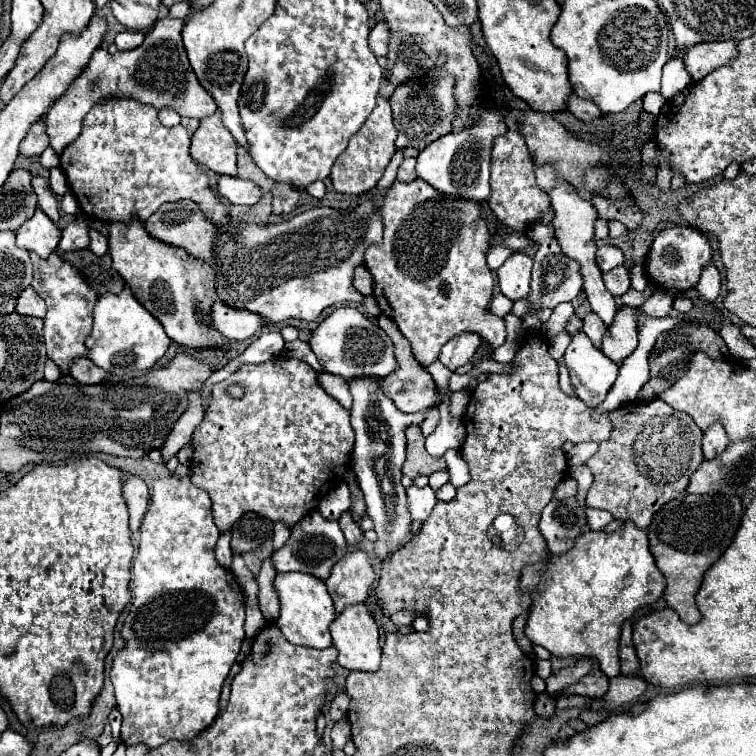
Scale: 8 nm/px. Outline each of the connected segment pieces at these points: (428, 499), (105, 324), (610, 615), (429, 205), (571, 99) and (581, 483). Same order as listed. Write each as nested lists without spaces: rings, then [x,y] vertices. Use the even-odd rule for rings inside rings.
[[[412,485],[412,487],[406,489],[406,495],[408,495],[408,507],[410,507],[412,519],[424,523],[424,521],[430,517],[434,505],[436,505],[436,495],[434,495],[434,491],[432,491],[430,487],[418,489],[418,487]]]
[[[124,287],[118,295],[102,293],[98,297],[98,303],[94,307],[94,327],[88,339],[88,359],[92,359],[114,377],[122,377],[126,373],[132,373],[134,369],[150,369],[156,361],[164,357],[170,343],[172,341],[166,335],[162,323],[136,301],[128,287]]]
[[[624,521],[622,527],[614,533],[602,533],[602,531],[588,531],[584,535],[580,535],[574,543],[574,547],[564,553],[564,555],[556,555],[552,557],[552,565],[545,563],[536,563],[530,565],[530,567],[524,567],[522,570],[522,591],[527,592],[533,598],[532,607],[530,607],[530,617],[528,617],[528,623],[526,623],[526,637],[534,643],[534,645],[542,645],[546,647],[552,655],[556,657],[594,657],[600,665],[600,669],[608,675],[608,677],[616,677],[620,675],[620,657],[618,657],[618,649],[620,649],[620,633],[622,633],[622,625],[626,619],[630,619],[638,609],[642,607],[650,607],[654,605],[666,591],[666,579],[664,575],[658,571],[656,563],[654,563],[654,557],[650,553],[650,547],[648,547],[648,533],[644,529],[638,529],[632,521]]]
[[[420,179],[410,183],[394,181],[382,205],[382,219],[384,239],[380,245],[368,249],[366,267],[372,273],[374,297],[382,313],[396,321],[402,335],[410,341],[416,361],[420,365],[434,363],[446,341],[462,331],[480,333],[494,349],[500,347],[506,339],[506,331],[504,319],[488,311],[494,293],[494,277],[486,265],[490,233],[486,221],[480,217],[480,205],[474,201],[444,197]]]
[[[574,93],[568,95],[566,99],[566,109],[580,121],[594,121],[596,117],[600,117],[600,109],[596,109],[596,105],[592,105],[590,101],[584,101],[580,97],[576,97]]]
[[[586,465],[582,467],[572,467],[572,477],[578,481],[578,493],[576,493],[576,501],[582,509],[586,509],[586,491],[592,485],[592,473],[586,469]]]

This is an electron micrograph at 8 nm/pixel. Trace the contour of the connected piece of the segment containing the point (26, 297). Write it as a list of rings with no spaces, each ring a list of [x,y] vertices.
[[[24,289],[24,293],[20,293],[18,297],[18,305],[16,305],[16,313],[20,315],[30,315],[30,317],[44,317],[46,313],[46,303],[44,299],[32,289]]]

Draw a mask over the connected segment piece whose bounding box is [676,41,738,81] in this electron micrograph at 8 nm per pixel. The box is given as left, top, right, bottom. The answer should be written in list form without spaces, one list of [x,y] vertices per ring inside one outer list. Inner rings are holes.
[[[724,41],[724,43],[700,43],[694,45],[688,53],[676,49],[676,55],[684,59],[686,71],[692,75],[694,81],[706,77],[714,69],[728,65],[738,55],[738,41]]]

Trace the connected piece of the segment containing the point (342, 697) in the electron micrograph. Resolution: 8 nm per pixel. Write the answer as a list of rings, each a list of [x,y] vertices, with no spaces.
[[[336,691],[334,699],[332,699],[332,703],[330,703],[330,717],[332,717],[334,723],[346,717],[348,703],[350,703],[350,697],[348,697],[344,691]]]

